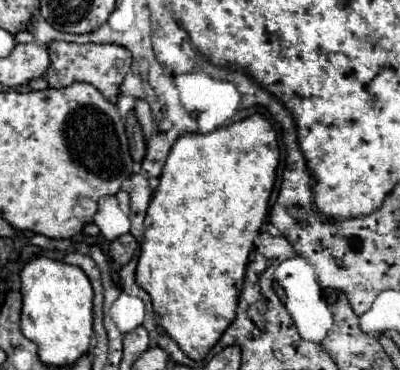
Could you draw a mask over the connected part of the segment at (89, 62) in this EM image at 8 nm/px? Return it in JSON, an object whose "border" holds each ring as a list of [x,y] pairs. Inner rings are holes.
{"border":[[[53,42],[49,46],[51,66],[45,72],[45,80],[51,88],[65,88],[73,82],[87,82],[93,84],[109,102],[117,102],[119,86],[129,72],[131,66],[131,54],[123,46],[115,44],[65,44],[65,42]]]}

